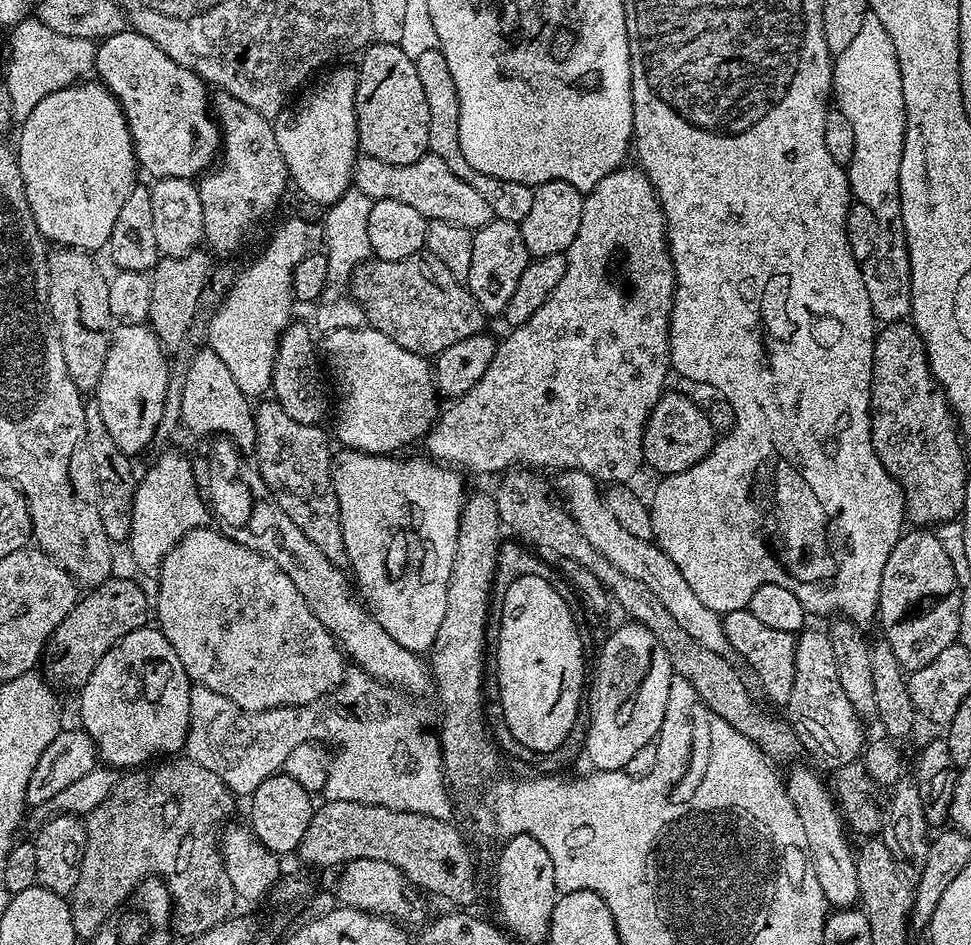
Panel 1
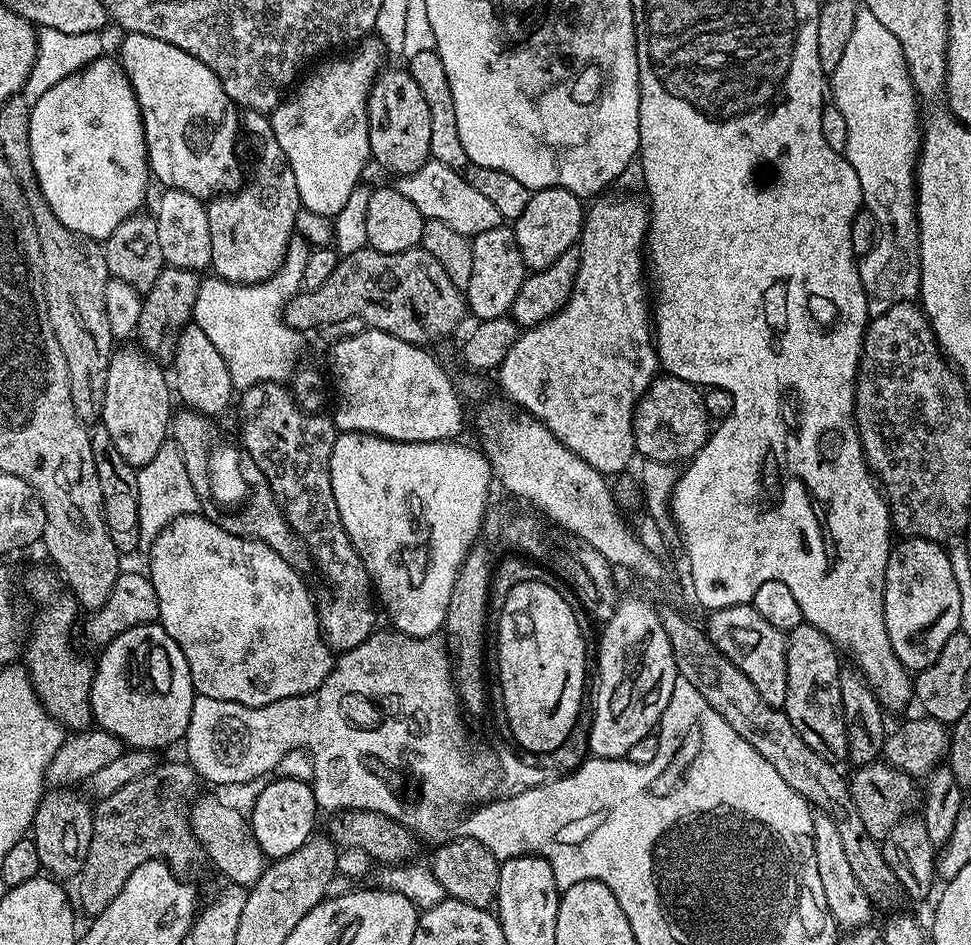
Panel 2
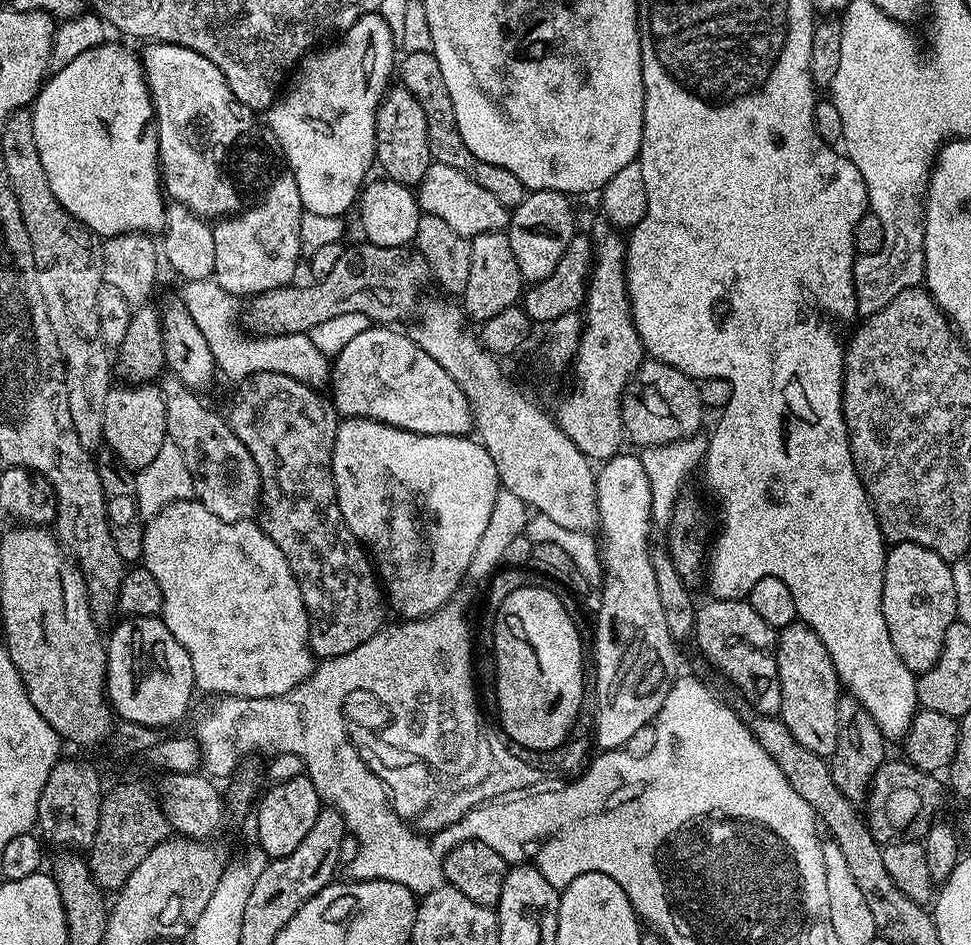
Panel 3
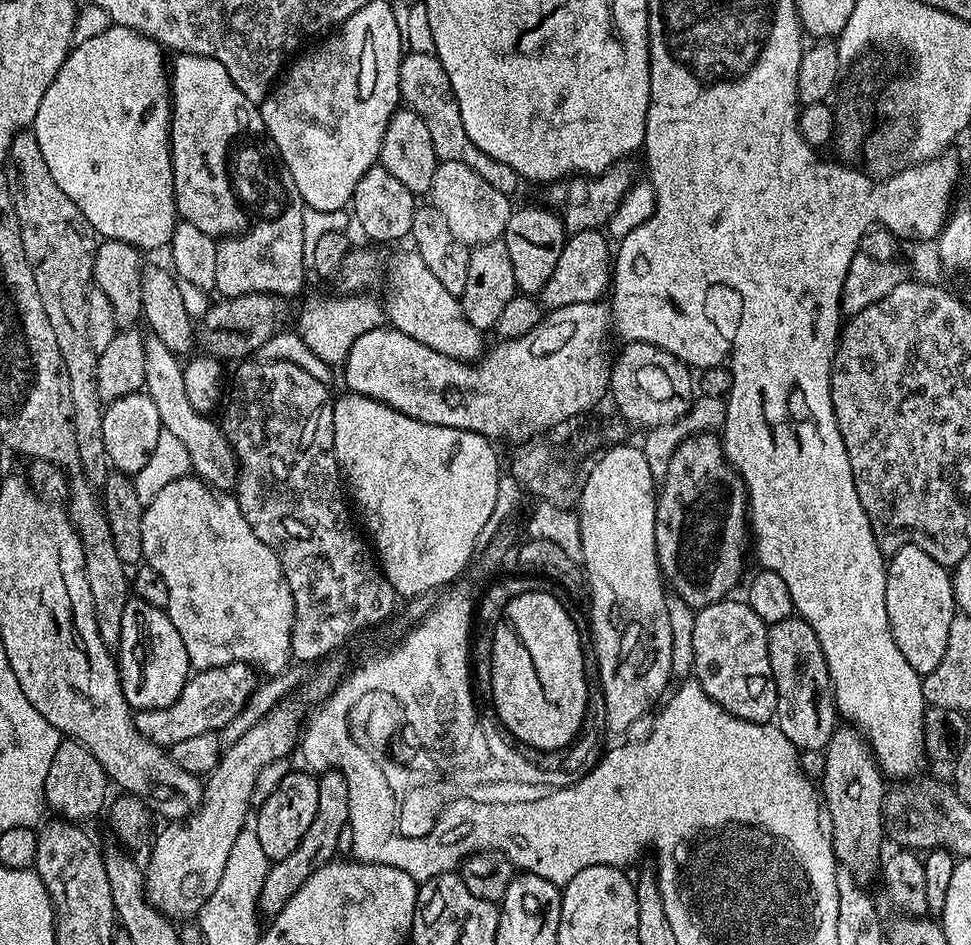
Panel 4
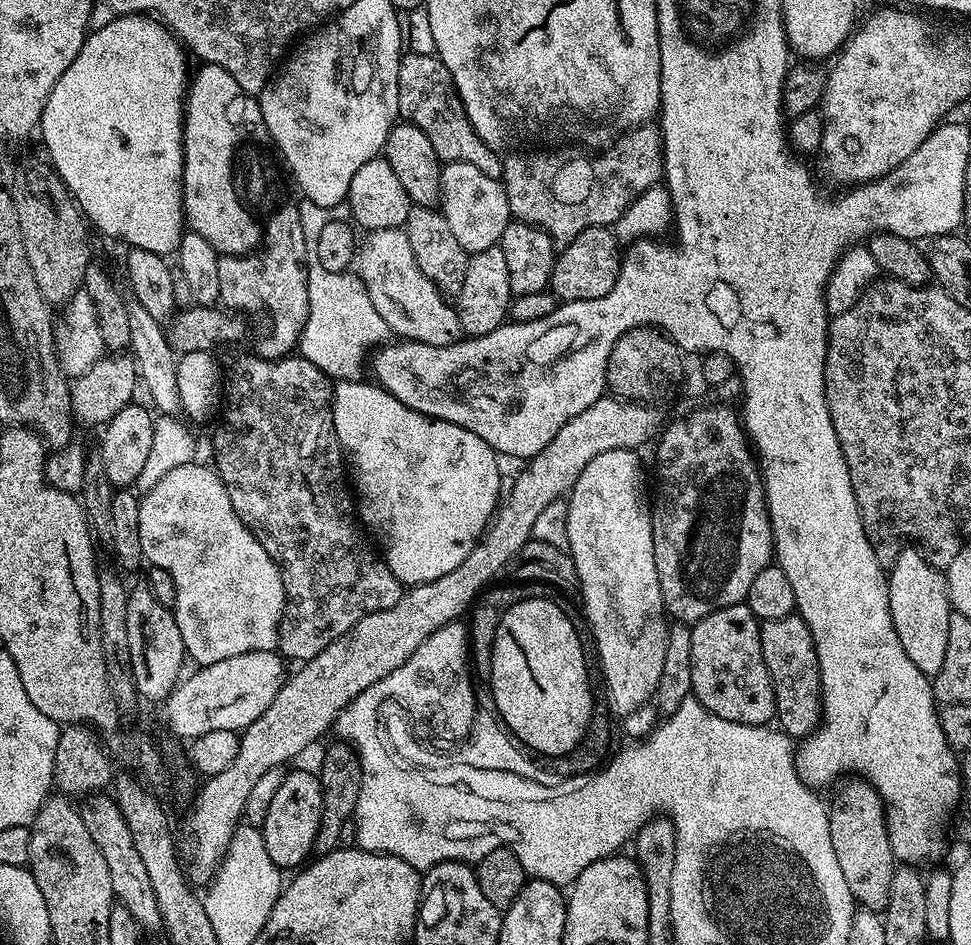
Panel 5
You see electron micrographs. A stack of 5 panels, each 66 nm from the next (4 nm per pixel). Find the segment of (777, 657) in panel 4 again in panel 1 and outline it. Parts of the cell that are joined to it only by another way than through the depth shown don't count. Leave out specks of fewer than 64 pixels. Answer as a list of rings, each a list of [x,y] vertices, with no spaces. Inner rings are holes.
[[[808,626],[796,636],[794,690],[790,690],[786,711],[786,720],[796,732],[801,749],[829,764],[829,769],[835,770],[861,759],[866,747],[865,721],[856,713],[854,706],[850,706],[842,690],[838,666],[834,663],[834,646],[830,646],[827,631],[819,632]]]

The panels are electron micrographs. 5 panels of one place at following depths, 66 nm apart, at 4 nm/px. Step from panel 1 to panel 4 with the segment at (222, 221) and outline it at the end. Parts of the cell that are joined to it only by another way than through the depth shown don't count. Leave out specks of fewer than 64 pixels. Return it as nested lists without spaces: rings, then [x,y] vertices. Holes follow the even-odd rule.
[[[295,190],[292,203],[272,220],[256,220],[248,231],[238,236],[221,239],[216,245],[218,262],[214,282],[215,291],[221,297],[242,296],[251,292],[279,293],[280,288],[293,288],[300,292],[304,288],[304,268],[306,272],[306,233],[302,214],[305,203]]]

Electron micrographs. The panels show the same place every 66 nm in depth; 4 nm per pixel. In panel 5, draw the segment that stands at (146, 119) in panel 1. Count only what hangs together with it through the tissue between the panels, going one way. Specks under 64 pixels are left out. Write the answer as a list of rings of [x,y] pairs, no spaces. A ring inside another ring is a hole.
[[[201,63],[199,67],[191,77],[184,101],[184,218],[187,227],[202,234],[217,254],[245,256],[260,243],[262,224],[255,216],[244,216],[244,212],[236,208],[236,196],[232,196],[232,188],[228,188],[228,148],[232,148],[240,136],[248,136],[248,132],[262,132],[264,119],[260,102],[253,93],[242,90],[222,66]]]

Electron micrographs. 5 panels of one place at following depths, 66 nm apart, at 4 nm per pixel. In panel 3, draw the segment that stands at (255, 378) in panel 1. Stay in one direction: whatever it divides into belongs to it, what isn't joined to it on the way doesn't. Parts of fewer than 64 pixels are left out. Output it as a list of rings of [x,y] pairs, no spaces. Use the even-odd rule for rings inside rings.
[[[215,279],[189,280],[182,287],[180,299],[186,310],[193,316],[198,330],[205,335],[206,342],[214,354],[217,369],[222,376],[239,382],[256,373],[286,373],[288,377],[310,384],[317,390],[327,389],[331,385],[330,358],[315,346],[311,335],[274,335],[244,338],[245,333],[238,325],[240,320],[239,301],[222,290]]]

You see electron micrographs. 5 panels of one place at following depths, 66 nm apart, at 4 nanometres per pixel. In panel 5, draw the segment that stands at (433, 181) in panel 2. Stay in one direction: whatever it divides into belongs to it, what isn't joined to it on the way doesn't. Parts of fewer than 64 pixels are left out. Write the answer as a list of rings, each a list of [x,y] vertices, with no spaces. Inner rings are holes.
[[[461,160],[445,163],[440,169],[439,207],[454,238],[458,238],[458,246],[469,254],[497,247],[512,214],[503,183],[482,174],[478,166],[470,166],[470,162]]]

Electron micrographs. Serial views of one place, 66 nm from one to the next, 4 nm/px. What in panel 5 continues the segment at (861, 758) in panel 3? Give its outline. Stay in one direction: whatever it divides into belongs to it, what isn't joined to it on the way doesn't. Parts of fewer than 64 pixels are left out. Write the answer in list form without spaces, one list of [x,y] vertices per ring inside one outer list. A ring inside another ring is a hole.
[[[859,778],[845,779],[836,790],[836,797],[832,804],[830,800],[828,808],[834,855],[838,858],[846,886],[850,886],[850,894],[856,899],[857,905],[870,912],[883,913],[890,902],[890,882],[894,882],[894,870],[898,866],[890,846],[884,799],[876,793],[873,784]]]

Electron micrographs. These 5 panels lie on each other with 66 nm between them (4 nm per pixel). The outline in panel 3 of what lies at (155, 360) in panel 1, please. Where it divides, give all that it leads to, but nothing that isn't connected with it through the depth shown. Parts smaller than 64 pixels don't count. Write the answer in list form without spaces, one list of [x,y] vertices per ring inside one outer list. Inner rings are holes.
[[[155,383],[124,387],[128,388],[113,387],[112,393],[106,398],[104,444],[125,467],[139,470],[154,462],[164,440],[168,439],[166,402],[163,391]]]

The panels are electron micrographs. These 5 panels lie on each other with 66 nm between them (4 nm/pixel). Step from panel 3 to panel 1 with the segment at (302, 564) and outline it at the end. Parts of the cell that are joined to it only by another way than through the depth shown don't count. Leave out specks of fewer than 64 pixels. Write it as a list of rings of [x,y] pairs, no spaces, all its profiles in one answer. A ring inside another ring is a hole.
[[[264,398],[255,405],[256,447],[254,463],[260,477],[274,494],[278,506],[330,558],[330,562],[344,566],[348,563],[346,546],[340,525],[340,507],[332,485],[333,449],[328,449],[328,436],[320,424],[299,424],[282,410],[274,398]]]

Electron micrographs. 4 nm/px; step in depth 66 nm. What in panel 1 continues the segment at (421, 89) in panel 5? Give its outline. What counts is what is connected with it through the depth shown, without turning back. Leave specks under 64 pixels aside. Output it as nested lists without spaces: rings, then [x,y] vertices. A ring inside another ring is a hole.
[[[439,47],[423,52],[416,59],[418,79],[422,82],[422,90],[426,93],[426,107],[430,109],[430,138],[428,139],[428,152],[433,156],[442,158],[466,186],[474,186],[478,194],[490,206],[493,217],[497,220],[520,224],[530,211],[530,205],[534,203],[533,185],[522,182],[510,182],[499,180],[493,176],[482,174],[482,170],[474,170],[470,162],[466,162],[466,154],[462,154],[462,146],[458,142],[458,89],[454,86],[454,77],[450,74],[450,66],[446,58],[441,54]]]

